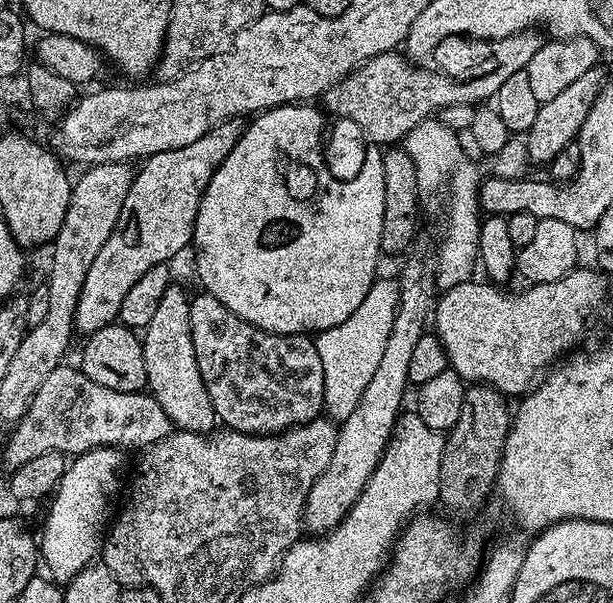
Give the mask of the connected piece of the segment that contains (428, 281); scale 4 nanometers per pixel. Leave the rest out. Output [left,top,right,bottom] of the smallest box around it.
[303,261,439,535]

